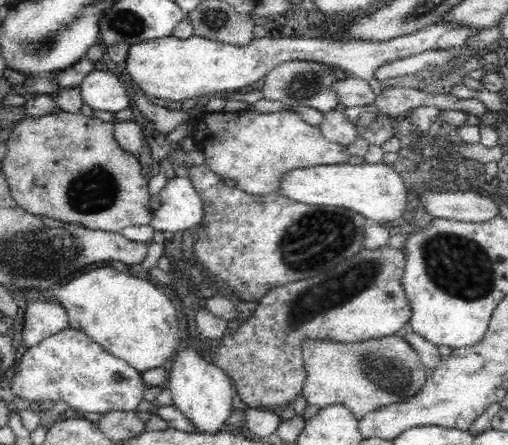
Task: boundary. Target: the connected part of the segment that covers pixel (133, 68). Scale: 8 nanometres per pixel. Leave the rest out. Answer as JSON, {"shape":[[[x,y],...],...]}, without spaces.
{"shape":[[[439,20],[417,32],[386,40],[387,42],[369,42],[359,39],[336,41],[336,39],[303,36],[285,38],[262,37],[253,39],[253,42],[244,45],[217,42],[195,34],[189,38],[184,38],[185,40],[179,40],[171,35],[131,45],[129,55],[127,60],[125,60],[125,70],[131,76],[133,82],[137,84],[136,86],[147,94],[150,99],[170,102],[172,104],[180,104],[184,100],[189,100],[189,98],[212,97],[221,92],[238,92],[241,88],[253,86],[268,72],[271,72],[273,68],[290,61],[314,61],[321,63],[321,66],[331,65],[342,68],[342,70],[352,74],[353,77],[367,81],[375,92],[375,96],[378,96],[382,92],[382,86],[379,81],[373,78],[373,73],[377,68],[424,51],[459,48],[466,45],[468,37],[478,31],[471,30],[468,26],[462,26],[462,24],[461,26],[456,26],[456,24]]]}

